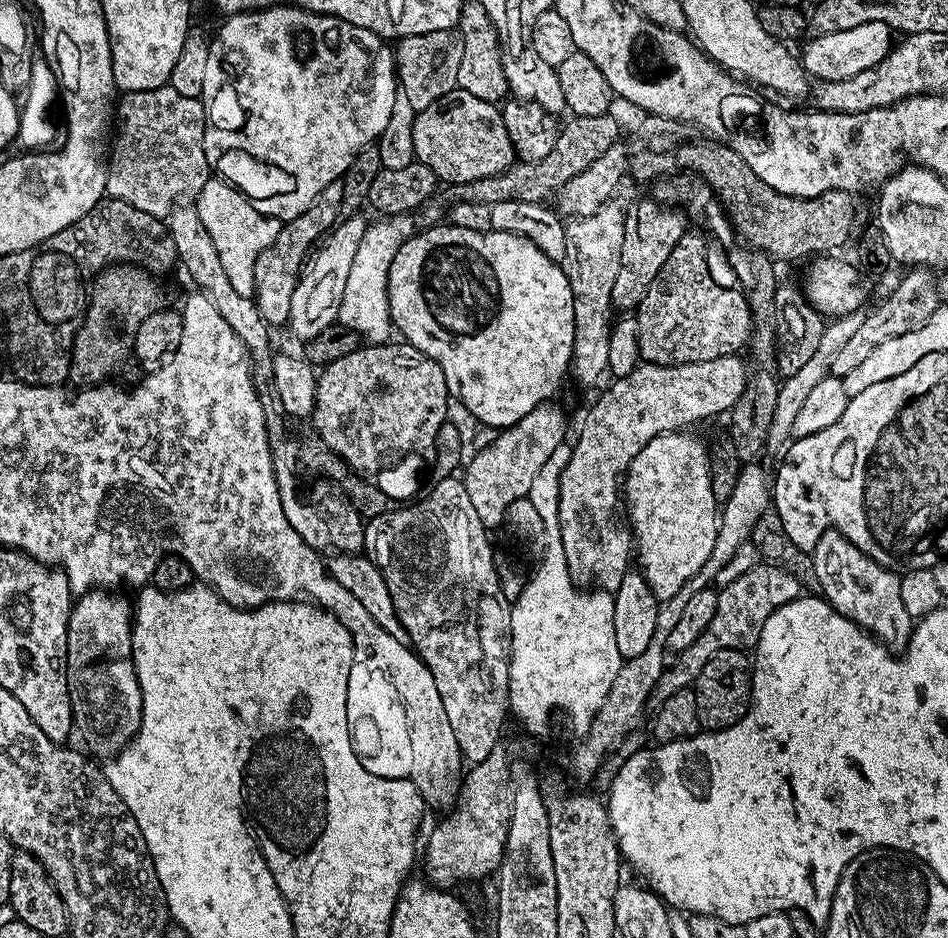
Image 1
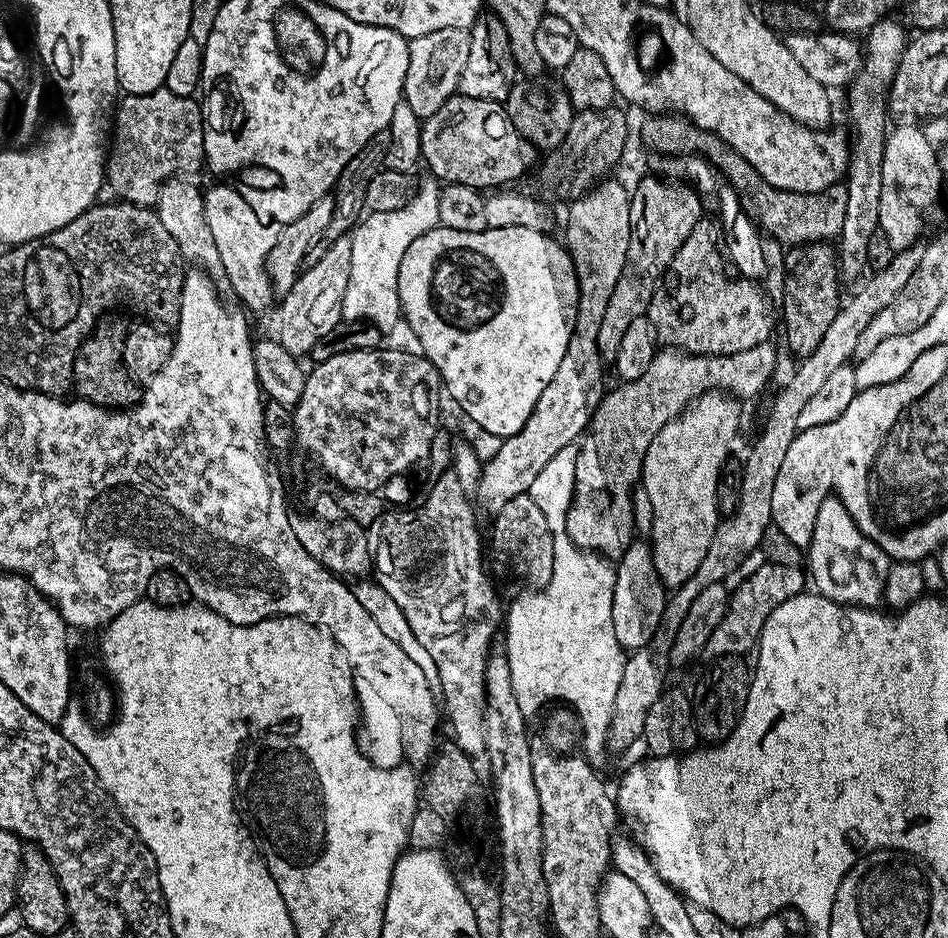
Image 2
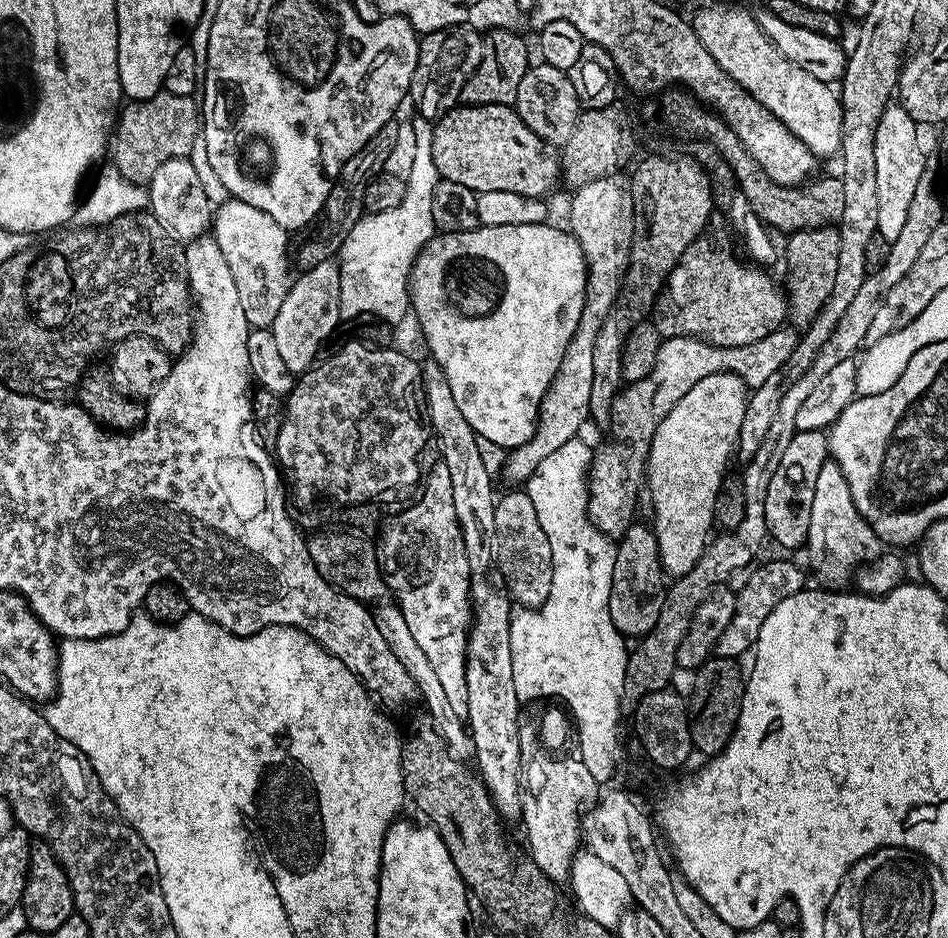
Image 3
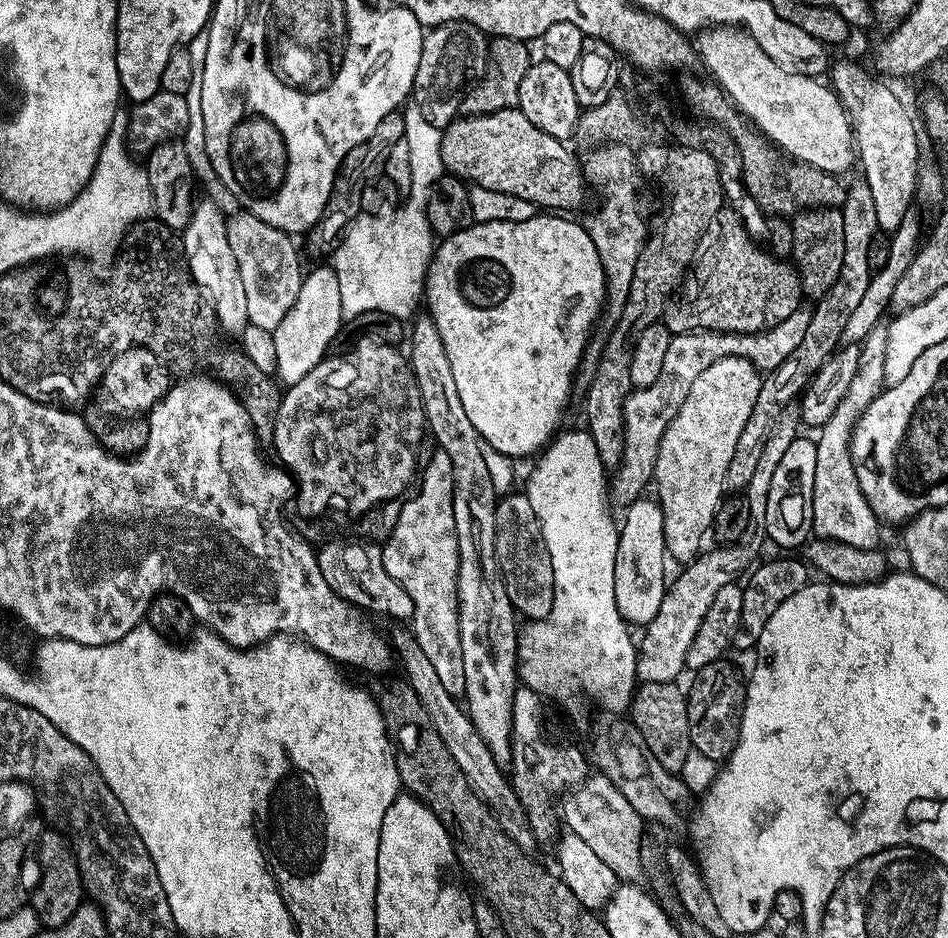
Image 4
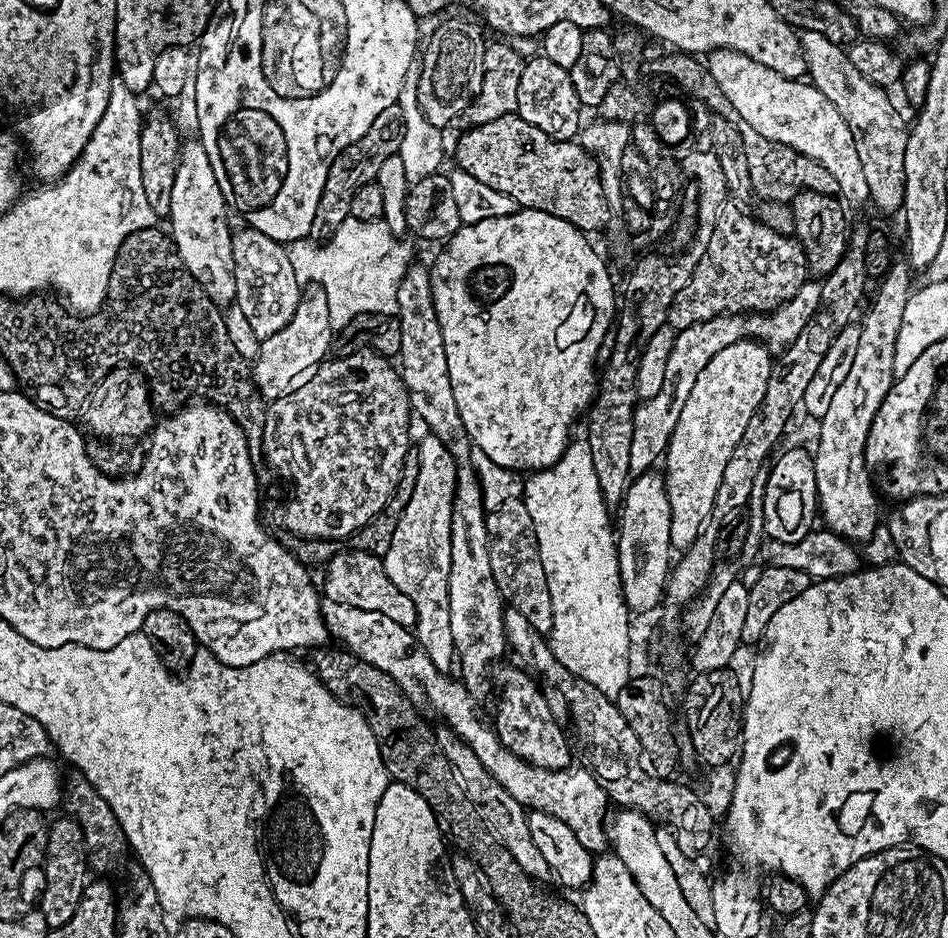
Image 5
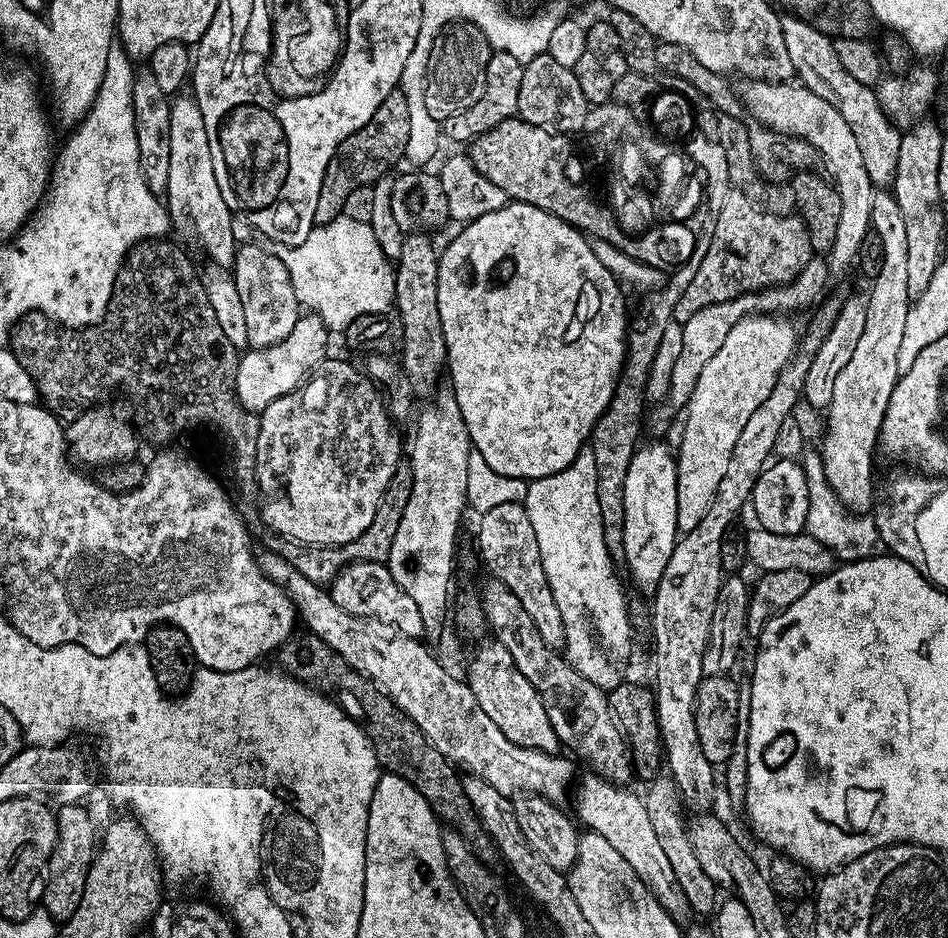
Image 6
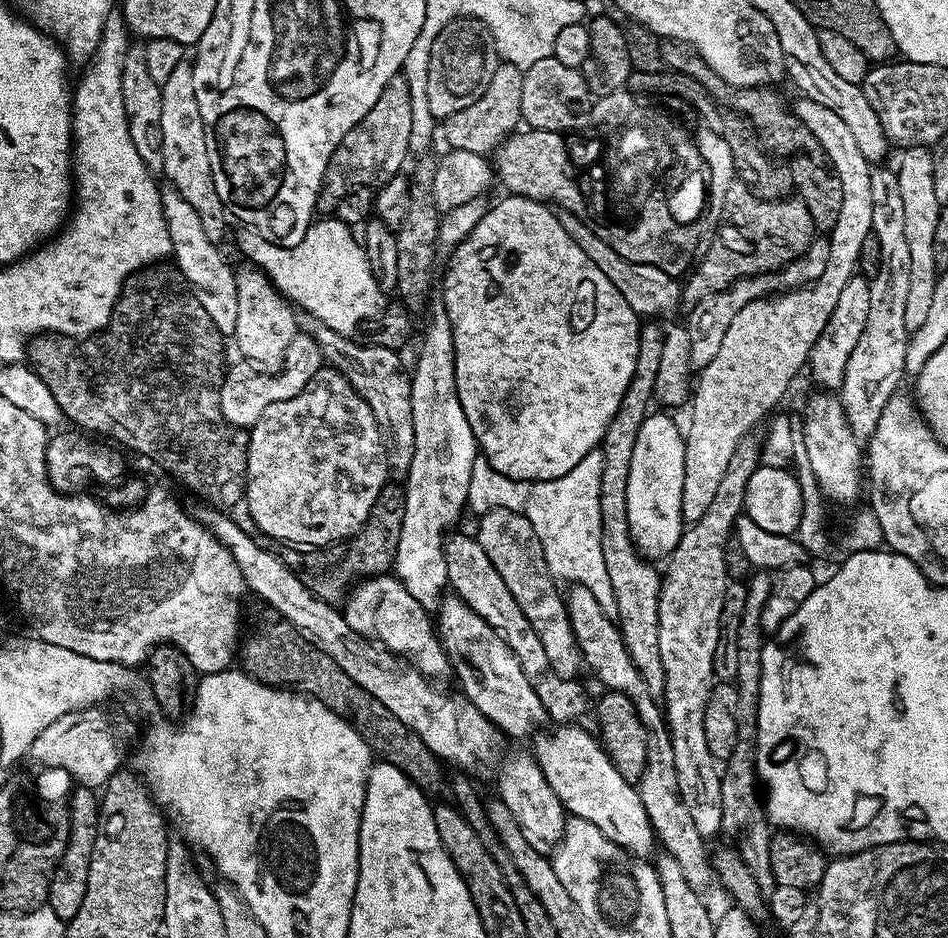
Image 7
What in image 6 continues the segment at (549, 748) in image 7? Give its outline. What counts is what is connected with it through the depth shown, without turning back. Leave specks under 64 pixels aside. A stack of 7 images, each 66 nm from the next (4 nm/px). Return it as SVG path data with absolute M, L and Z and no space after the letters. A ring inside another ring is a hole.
M595 774L588 777L580 784L580 793L576 796L576 812L580 815L579 823L585 829L602 834L626 862L642 878L642 882L652 893L654 899L667 911L673 920L683 921L684 912L688 908L688 900L682 894L682 886L678 886L678 878L674 878L674 870L666 859L658 838L654 835L654 829L650 823L650 814L646 814L646 806L639 795L627 792L628 788L621 786L611 780L601 779Z

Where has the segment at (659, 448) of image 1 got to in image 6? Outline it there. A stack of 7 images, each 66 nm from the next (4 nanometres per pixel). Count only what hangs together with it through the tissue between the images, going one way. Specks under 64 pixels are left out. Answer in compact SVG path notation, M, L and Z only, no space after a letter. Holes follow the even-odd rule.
M749 314L744 319L739 320L734 326L734 330L730 330L730 334L726 334L726 342L722 342L718 354L714 354L714 358L710 358L710 362L706 362L706 366L702 366L702 374L698 374L698 386L694 386L692 397L688 399L686 405L686 413L688 417L684 420L684 429L680 432L680 449L675 449L676 457L676 478L677 478L677 502L678 502L678 522L676 523L677 533L683 534L694 530L694 526L698 526L698 522L702 522L702 518L706 518L706 510L710 510L710 502L714 502L714 494L718 494L718 486L722 482L722 478L726 475L726 466L730 462L730 454L734 454L734 445L738 443L738 438L742 434L742 430L746 427L746 422L750 418L750 414L754 414L754 410L758 410L758 406L762 406L762 402L766 402L766 398L770 398L770 390L774 390L774 382L778 382L778 374L790 362L790 358L795 354L798 347L798 328L791 324L791 319L781 318L776 314Z

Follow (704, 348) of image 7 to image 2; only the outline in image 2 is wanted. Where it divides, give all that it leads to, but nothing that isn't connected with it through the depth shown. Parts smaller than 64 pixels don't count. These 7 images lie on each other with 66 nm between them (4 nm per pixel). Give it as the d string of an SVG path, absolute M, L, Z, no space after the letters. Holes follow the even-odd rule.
M771 343L759 344L750 350L742 350L742 354L729 356L693 356L691 352L679 350L660 350L646 374L642 378L623 381L613 390L605 391L600 404L592 413L592 421L578 444L576 465L574 466L574 494L570 502L570 510L566 514L566 530L570 538L579 548L588 552L599 552L605 558L618 558L634 543L632 536L636 532L636 512L632 509L632 487L637 487L644 470L646 450L650 450L650 442L670 421L679 416L693 400L697 400L704 392L717 390L731 394L741 401L747 402L756 396L772 380L776 372L776 352Z

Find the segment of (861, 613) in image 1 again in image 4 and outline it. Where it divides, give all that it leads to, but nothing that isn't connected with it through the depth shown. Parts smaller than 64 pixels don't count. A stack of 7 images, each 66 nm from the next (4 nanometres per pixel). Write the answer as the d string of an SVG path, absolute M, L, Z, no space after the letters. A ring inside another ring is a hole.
M877 326L860 344L860 361L846 394L830 414L830 418L819 429L820 440L815 441L816 465L814 466L814 486L812 487L812 531L819 539L837 540L855 548L879 549L882 522L866 502L862 486L858 486L858 474L852 461L852 431L860 414L874 402L884 384L884 351L886 350L887 327Z

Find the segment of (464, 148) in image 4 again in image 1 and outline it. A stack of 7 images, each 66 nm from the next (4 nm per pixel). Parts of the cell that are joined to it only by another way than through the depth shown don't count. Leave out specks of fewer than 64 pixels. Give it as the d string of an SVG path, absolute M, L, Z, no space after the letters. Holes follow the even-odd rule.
M457 87L438 98L438 102L430 102L426 110L417 112L414 154L419 163L434 170L437 181L448 186L502 174L517 161L510 134L506 134L503 111L493 101L474 98L474 94Z

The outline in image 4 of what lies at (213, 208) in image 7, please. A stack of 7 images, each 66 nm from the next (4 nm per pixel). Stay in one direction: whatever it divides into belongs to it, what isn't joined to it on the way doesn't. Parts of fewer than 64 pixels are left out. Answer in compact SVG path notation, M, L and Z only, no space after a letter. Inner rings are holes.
M195 201L188 215L188 224L182 229L182 251L193 283L204 293L216 312L217 324L225 333L243 332L248 324L245 291L242 290L242 278L238 274L238 262L234 262L234 250L230 250L225 213L220 213L214 201Z

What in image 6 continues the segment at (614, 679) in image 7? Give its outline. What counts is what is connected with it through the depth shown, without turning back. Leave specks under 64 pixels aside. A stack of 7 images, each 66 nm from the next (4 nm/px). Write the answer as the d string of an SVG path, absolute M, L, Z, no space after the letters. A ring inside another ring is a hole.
M660 774L651 781L652 784L645 792L642 792L642 799L646 806L646 814L650 814L650 823L654 829L654 835L658 838L658 843L662 846L662 851L666 854L666 859L670 862L674 870L674 878L678 878L678 886L682 886L682 894L688 900L688 908L696 912L715 913L718 907L716 894L718 887L709 875L702 870L701 863L697 861L697 855L690 846L688 837L688 824L686 817L680 813L682 801L680 793L676 790L676 783L667 774Z

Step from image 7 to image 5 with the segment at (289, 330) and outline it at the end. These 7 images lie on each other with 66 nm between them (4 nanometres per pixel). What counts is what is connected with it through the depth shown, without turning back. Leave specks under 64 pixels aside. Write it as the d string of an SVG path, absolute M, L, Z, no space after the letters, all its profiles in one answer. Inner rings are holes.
M241 228L241 232L239 229L232 238L236 279L235 307L246 314L246 319L250 321L250 330L254 330L257 338L278 334L278 330L282 330L282 326L286 326L286 322L294 318L294 310L302 295L297 265L288 257L289 249L285 245L279 244L256 228Z

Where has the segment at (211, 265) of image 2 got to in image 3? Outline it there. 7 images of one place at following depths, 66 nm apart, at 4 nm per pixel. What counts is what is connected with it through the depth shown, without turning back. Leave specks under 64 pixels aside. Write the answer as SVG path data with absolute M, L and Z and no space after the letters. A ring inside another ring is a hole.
M170 158L158 166L152 180L146 185L152 216L158 218L161 226L181 242L205 235L209 231L214 215L214 204L213 201L208 201L204 180L191 162L192 160L188 158Z

